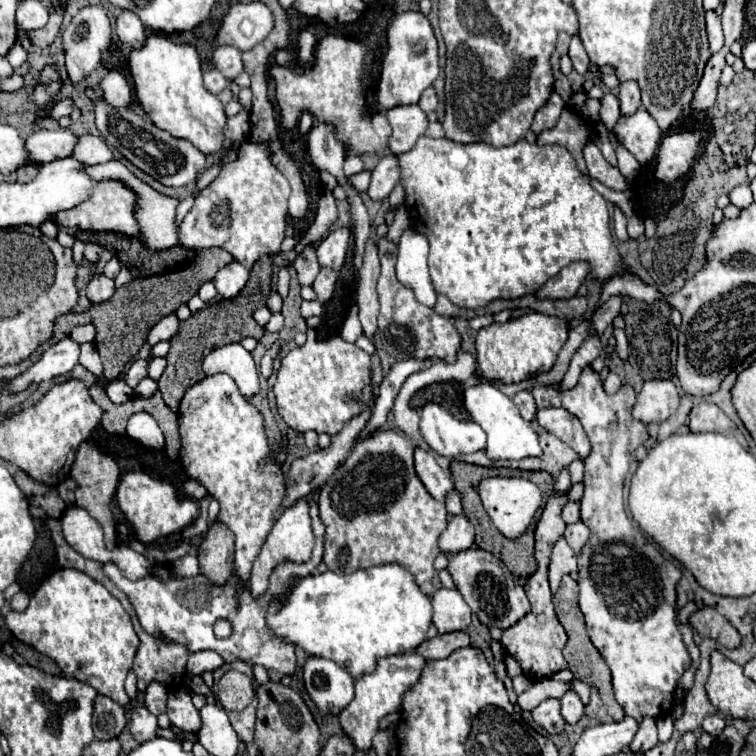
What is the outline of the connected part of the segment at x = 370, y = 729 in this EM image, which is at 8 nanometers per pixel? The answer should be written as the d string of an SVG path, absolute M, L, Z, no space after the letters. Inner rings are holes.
M406 652L406 654L398 654L398 656L388 656L382 658L376 666L376 670L372 674L364 674L356 680L356 696L354 700L338 714L340 726L344 730L344 734L352 740L356 750L370 750L372 746L372 738L378 732L378 724L380 720L398 710L404 698L404 692L414 686L420 678L420 672L424 668L424 658L416 656L416 652Z

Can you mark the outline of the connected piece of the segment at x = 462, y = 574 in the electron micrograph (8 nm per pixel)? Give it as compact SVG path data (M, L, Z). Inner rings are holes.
M470 548L458 554L450 554L450 564L448 570L454 578L454 584L458 588L458 592L464 596L466 604L472 608L472 612L480 618L480 622L488 628L496 626L496 628L508 628L512 624L516 624L528 610L530 610L530 602L526 598L524 588L514 580L514 576L510 574L510 570L506 568L506 564L496 558L494 554L480 550L480 548Z

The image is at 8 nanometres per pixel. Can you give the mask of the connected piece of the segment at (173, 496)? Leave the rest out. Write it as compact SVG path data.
M144 472L124 474L118 482L118 492L116 494L118 494L118 500L120 500L120 510L126 514L128 522L132 524L138 540L144 540L144 544L150 544L152 540L156 540L160 536L182 530L198 514L198 502L196 500L178 496L178 490L172 484L154 480Z

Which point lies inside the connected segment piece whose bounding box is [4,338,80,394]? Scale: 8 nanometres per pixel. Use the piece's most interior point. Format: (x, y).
(63, 356)

